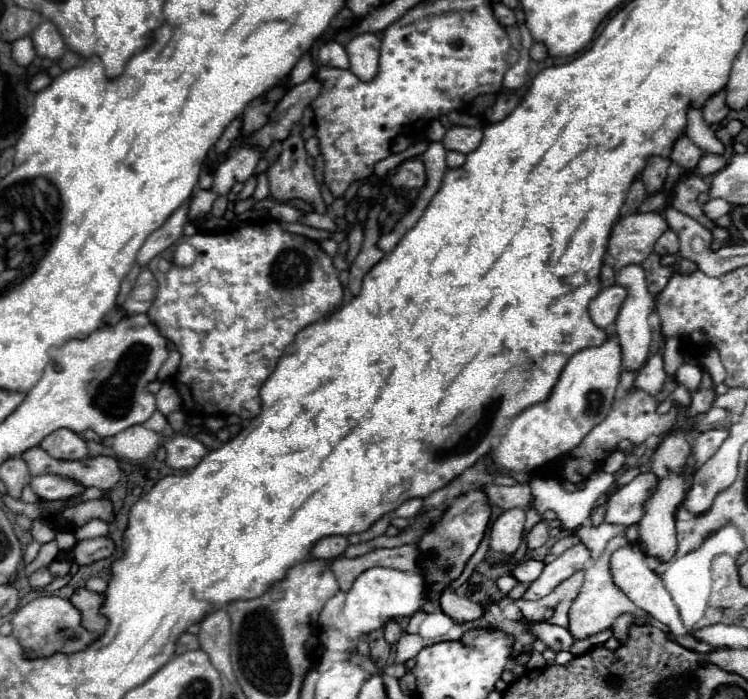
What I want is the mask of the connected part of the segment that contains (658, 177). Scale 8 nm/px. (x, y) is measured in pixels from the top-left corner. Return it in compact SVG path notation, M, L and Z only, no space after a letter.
M652 157L646 165L646 169L642 171L642 181L646 185L648 195L654 195L662 189L664 179L666 179L666 169L670 165L670 159L660 159L660 157Z

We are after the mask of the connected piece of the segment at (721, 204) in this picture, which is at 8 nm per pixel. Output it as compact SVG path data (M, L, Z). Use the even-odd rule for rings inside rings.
M710 199L706 205L704 205L704 213L712 219L712 221L718 221L722 217L726 217L730 213L732 205L726 201L726 199Z

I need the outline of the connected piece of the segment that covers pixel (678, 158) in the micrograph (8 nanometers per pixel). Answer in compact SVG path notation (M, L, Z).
M682 135L672 149L670 159L680 165L684 171L694 171L700 163L700 159L704 157L704 151L700 151L700 147L696 147L686 135Z

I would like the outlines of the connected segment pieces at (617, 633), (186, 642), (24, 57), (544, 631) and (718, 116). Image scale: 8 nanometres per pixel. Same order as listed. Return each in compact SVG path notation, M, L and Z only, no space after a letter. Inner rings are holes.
M620 615L616 619L616 623L612 625L614 629L614 637L618 637L622 643L626 641L626 635L628 635L628 627L634 623L634 615Z
M182 633L176 641L176 653L184 653L184 651L190 651L190 649L198 649L198 637L192 635L192 633Z
M22 37L22 39L16 39L16 41L12 43L12 59L14 59L18 65L26 67L26 65L32 63L34 57L36 57L36 51L34 51L34 47L32 47L32 39L30 39L30 37Z
M532 623L530 631L540 641L544 641L552 651L568 651L570 645L574 643L574 639L568 633L568 629L556 627L556 625L550 625L550 623Z
M720 91L712 99L708 99L708 103L702 109L702 117L708 125L714 125L714 123L722 123L726 115L728 115L728 107L724 103L724 91Z

